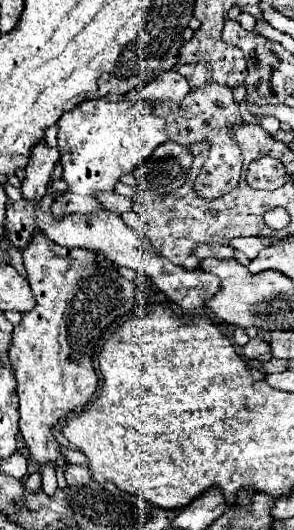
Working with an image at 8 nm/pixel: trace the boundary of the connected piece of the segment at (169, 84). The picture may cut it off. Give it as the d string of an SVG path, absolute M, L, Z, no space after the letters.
M176 71L162 73L154 81L148 83L148 97L146 99L164 99L164 101L182 101L188 93L188 81Z

